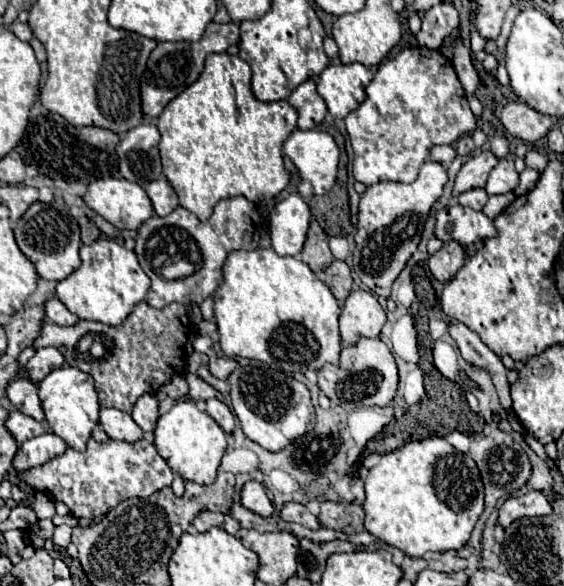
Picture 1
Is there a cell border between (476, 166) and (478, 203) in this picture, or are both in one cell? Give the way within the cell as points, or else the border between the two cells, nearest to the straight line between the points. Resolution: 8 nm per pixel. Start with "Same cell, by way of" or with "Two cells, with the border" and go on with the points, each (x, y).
Two cells, with the border (456, 201), (457, 197), (460, 194), (462, 194), (462, 192), (466, 192), (466, 190), (472, 190), (472, 188), (485, 187)

